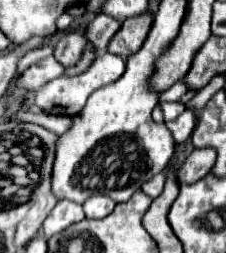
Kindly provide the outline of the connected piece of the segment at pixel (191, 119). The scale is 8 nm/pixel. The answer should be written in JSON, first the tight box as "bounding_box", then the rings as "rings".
{"bounding_box":[166,109,196,143],"rings":[[[186,109],[178,119],[166,123],[166,127],[172,131],[174,143],[184,143],[184,141],[192,135],[192,131],[194,131],[194,127],[196,127],[196,117],[194,117],[192,111]]]}

